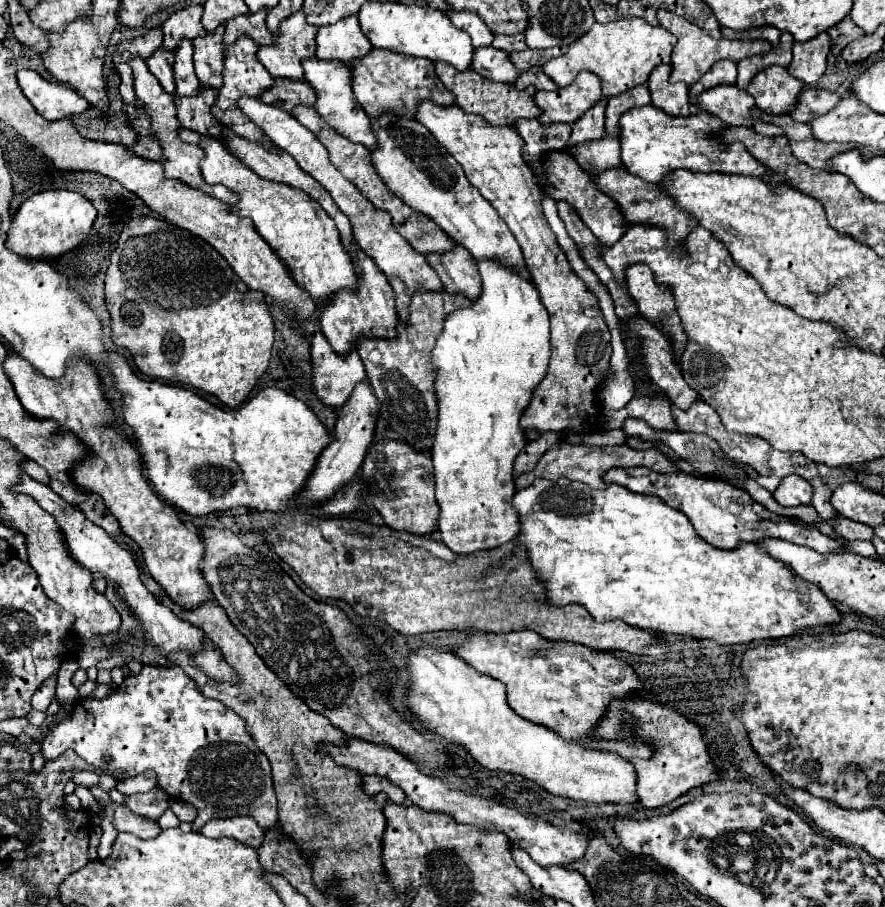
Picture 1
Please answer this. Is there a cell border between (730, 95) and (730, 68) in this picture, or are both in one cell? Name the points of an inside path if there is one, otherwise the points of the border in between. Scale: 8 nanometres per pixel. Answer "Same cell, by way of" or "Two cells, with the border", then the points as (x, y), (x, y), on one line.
Two cells, with the border (694, 107), (696, 103), (698, 103), (699, 96), (703, 92), (705, 92), (705, 90), (710, 90), (722, 85), (736, 85)

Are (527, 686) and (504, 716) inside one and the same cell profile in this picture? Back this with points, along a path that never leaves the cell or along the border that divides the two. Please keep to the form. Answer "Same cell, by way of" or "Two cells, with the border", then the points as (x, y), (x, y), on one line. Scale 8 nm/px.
Two cells, with the border (486, 675), (500, 680), (506, 686), (507, 702), (519, 716), (546, 727)

